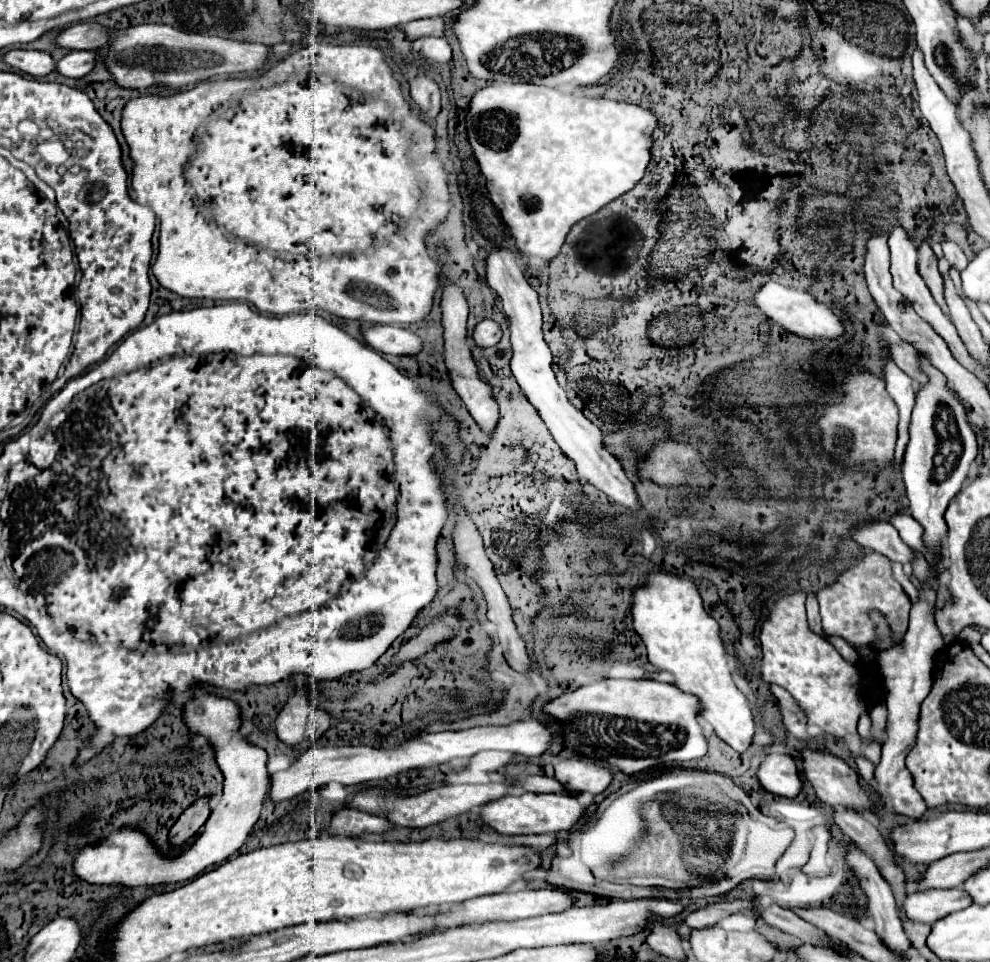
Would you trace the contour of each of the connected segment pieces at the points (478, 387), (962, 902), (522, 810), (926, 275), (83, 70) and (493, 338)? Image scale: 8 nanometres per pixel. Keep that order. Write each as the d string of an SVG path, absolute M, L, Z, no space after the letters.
M446 280L442 284L442 302L440 302L440 308L442 308L442 328L444 328L444 350L446 350L444 356L446 356L446 366L450 370L450 378L452 378L454 390L464 400L464 404L468 406L472 418L482 426L482 430L490 432L496 426L496 422L498 422L498 404L492 398L492 388L478 378L478 368L476 368L476 364L472 360L472 354L470 354L472 342L466 336L468 302L466 302L464 290L456 282Z
M958 888L952 890L926 890L926 892L912 892L902 902L902 912L914 924L934 924L942 916L950 912L968 908L972 898Z
M524 792L524 794L508 794L498 800L492 800L490 804L484 804L478 810L480 820L490 826L492 830L512 836L512 834L548 834L548 832L566 832L570 830L584 814L586 804L574 796L566 794L534 794L534 792Z
M920 240L920 244L918 244L918 272L924 278L926 286L930 288L938 306L944 310L944 314L948 314L946 302L944 302L944 288L942 288L944 284L942 284L942 276L938 272L938 260L926 240Z
M74 50L56 64L56 70L58 74L68 78L80 78L80 76L86 76L94 68L94 64L96 64L96 52Z
M482 320L476 324L474 328L474 334L472 334L472 340L476 346L480 348L486 348L486 346L494 346L502 336L502 330L496 322L492 320Z

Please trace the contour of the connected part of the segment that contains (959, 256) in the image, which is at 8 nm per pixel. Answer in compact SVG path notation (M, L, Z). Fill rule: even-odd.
M944 238L944 240L940 242L940 246L942 246L942 252L944 252L946 260L948 260L952 266L956 266L958 270L964 270L964 268L966 268L968 258L966 258L966 254L960 250L960 246L958 246L956 242Z

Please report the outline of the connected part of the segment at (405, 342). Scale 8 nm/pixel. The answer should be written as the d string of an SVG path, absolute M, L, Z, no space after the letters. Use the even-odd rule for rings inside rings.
M366 324L362 328L362 336L368 346L372 346L374 350L384 352L384 354L410 356L410 354L418 354L422 348L420 338L400 326Z

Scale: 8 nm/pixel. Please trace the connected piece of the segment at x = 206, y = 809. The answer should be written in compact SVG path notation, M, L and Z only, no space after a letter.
M210 796L198 798L194 804L190 804L186 808L184 814L180 814L180 818L176 820L176 824L170 828L170 842L180 846L184 844L184 840L188 840L190 836L194 836L198 832L198 828L208 820L210 816Z

